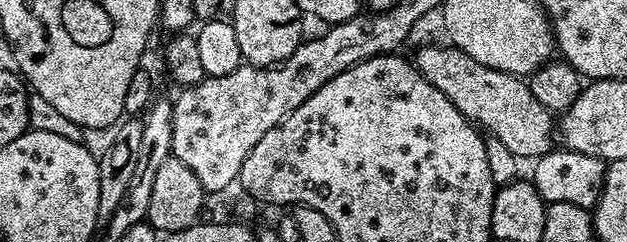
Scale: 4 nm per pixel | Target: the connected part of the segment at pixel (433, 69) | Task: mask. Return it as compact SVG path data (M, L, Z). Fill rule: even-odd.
M445 45L422 46L418 55L413 55L412 61L424 80L440 88L440 92L444 92L444 96L456 104L467 120L485 131L489 137L500 140L517 159L537 160L543 154L550 153L556 142L556 118L551 110L536 100L529 85L519 75L488 68L472 60L472 56L457 46Z

